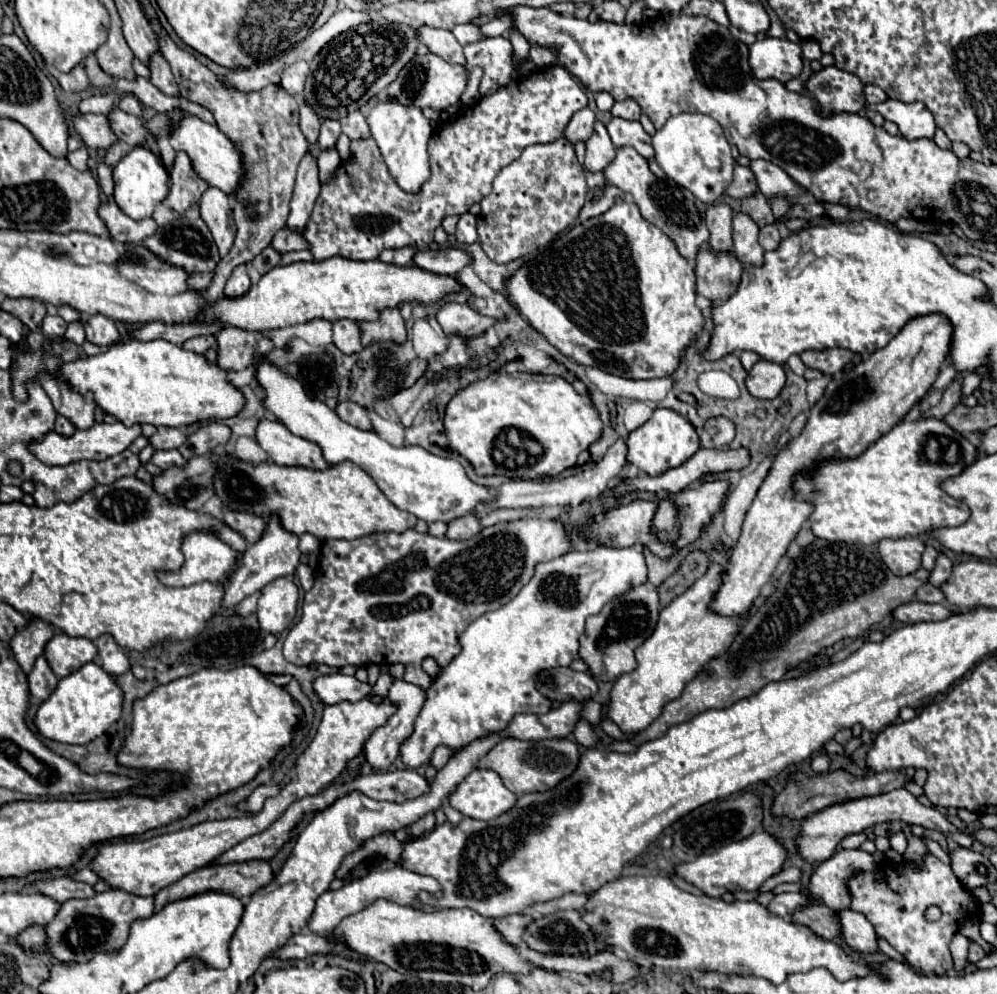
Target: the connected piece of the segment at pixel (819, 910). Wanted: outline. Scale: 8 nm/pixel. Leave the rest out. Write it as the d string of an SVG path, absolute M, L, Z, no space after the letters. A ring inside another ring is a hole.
M804 905L790 915L792 923L806 925L814 935L822 939L834 939L840 933L840 925L834 909L826 905Z

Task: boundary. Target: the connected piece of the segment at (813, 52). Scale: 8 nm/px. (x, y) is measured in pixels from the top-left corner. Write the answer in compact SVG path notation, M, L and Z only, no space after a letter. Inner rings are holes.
M804 39L804 41L802 41L802 53L804 53L804 57L806 57L808 61L822 57L820 45L818 45L816 41L812 41L812 39Z

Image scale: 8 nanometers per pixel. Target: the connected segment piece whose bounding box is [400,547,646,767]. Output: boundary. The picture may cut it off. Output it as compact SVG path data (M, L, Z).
M598 547L594 551L570 551L552 561L538 563L532 579L512 601L484 613L472 621L458 637L462 651L446 667L440 669L440 673L432 679L432 685L426 689L426 701L414 721L414 731L400 745L402 763L408 767L428 765L434 749L440 745L458 749L472 743L474 739L484 737L486 733L502 731L518 713L548 713L552 709L552 701L536 689L536 675L544 669L570 667L574 659L580 659L578 639L584 633L586 617L600 613L608 601L642 583L646 583L646 563L638 547Z

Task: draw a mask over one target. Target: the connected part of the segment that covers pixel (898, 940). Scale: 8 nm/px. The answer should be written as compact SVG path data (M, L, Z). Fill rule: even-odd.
M926 853L914 867L910 863L894 865L884 861L874 871L860 871L846 881L852 903L850 909L862 913L874 927L876 935L886 939L896 951L900 951L914 969L922 969L928 975L946 975L952 969L950 941L964 927L966 921L980 919L980 903L966 889L958 877L954 877L950 865ZM928 905L942 909L940 921L926 921L924 911Z

